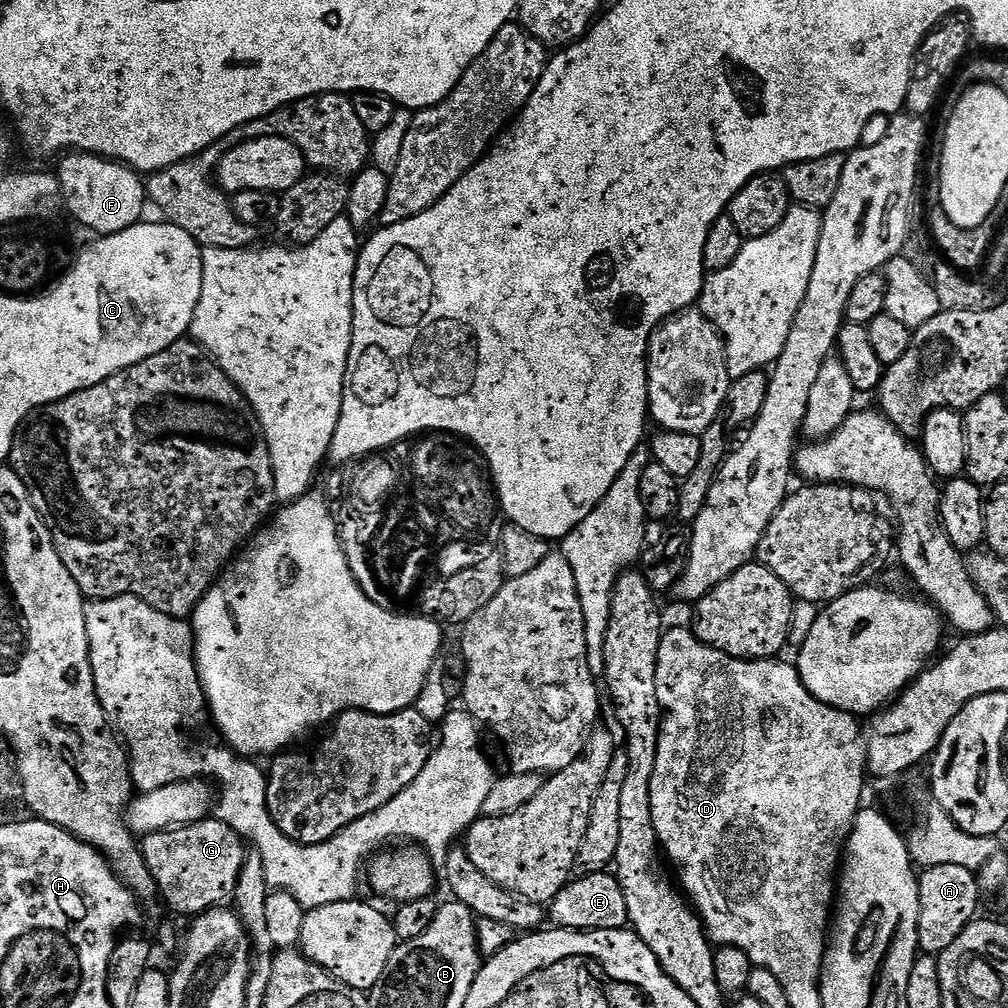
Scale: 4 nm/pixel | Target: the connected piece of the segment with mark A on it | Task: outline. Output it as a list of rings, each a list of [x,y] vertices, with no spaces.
[[[934,866],[919,873],[918,890],[918,942],[920,952],[939,957],[946,946],[954,943],[954,938],[966,930],[966,926],[977,919],[976,907],[980,904],[982,889],[977,873],[964,866]]]

